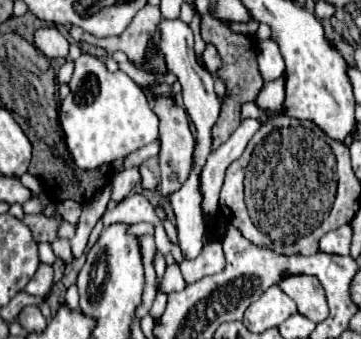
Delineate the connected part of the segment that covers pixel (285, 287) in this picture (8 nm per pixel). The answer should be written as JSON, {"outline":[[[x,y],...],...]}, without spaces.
{"outline":[[[287,277],[279,287],[297,303],[301,315],[311,319],[313,323],[321,323],[327,319],[329,311],[325,291],[315,277]]]}

